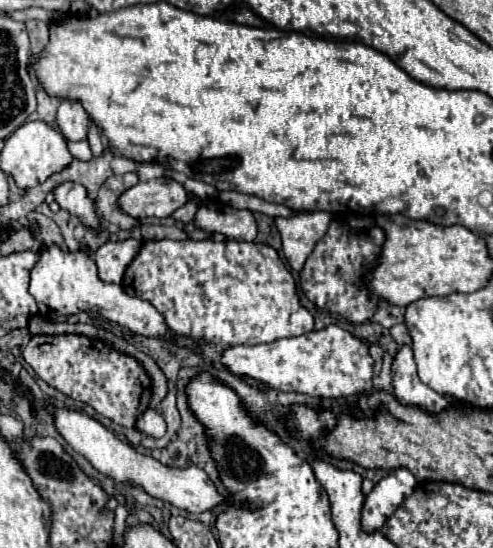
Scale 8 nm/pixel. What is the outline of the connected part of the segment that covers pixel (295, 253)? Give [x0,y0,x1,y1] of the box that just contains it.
[276,212,330,270]

